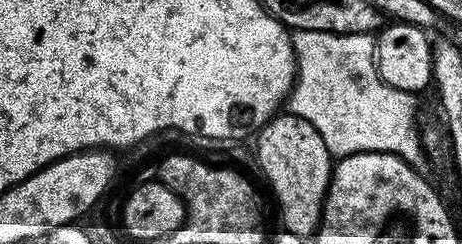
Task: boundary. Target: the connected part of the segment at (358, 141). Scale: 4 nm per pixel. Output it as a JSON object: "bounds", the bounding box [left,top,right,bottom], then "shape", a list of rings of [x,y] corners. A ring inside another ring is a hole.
{"bounds":[288,29,424,167],"shape":[[[295,29],[292,33],[294,43],[294,59],[296,62],[296,76],[294,79],[294,87],[290,90],[288,98],[289,112],[295,117],[310,121],[312,127],[316,127],[316,131],[320,131],[320,139],[324,139],[324,147],[328,147],[331,158],[341,159],[352,155],[353,153],[391,153],[400,159],[404,159],[409,165],[415,167],[421,166],[424,161],[422,151],[422,138],[420,136],[420,120],[418,121],[418,105],[415,94],[405,93],[396,87],[392,87],[388,83],[384,83],[384,79],[378,76],[378,62],[376,60],[376,41],[371,34],[368,33],[329,33],[328,31],[308,31],[307,29]]]}

